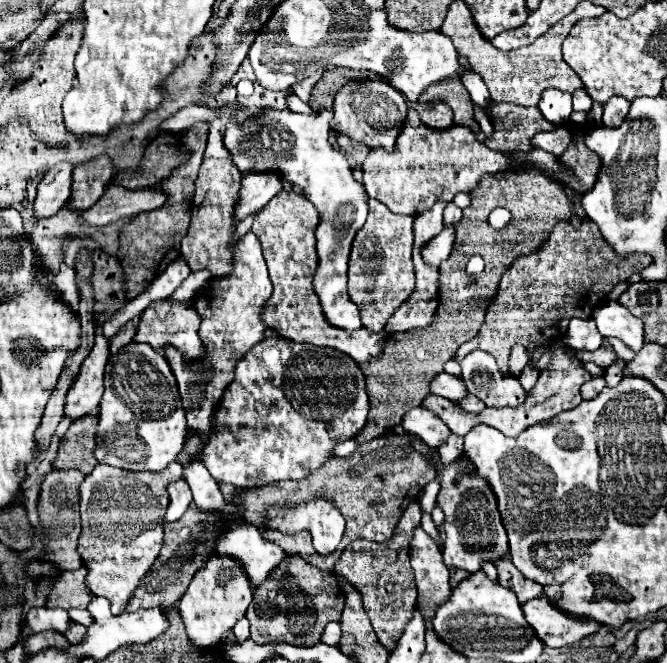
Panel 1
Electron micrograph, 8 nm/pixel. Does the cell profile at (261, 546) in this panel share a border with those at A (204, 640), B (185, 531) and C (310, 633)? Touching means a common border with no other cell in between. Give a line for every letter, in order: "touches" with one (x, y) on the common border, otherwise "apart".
A: touches (239, 566)
B: touches (224, 534)
C: touches (271, 572)

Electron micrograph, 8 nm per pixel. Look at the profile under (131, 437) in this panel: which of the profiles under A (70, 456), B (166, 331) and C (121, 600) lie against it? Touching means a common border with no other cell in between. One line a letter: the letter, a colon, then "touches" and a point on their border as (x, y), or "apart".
A: touches (95, 440)
B: touches (149, 346)
C: touches (136, 470)

